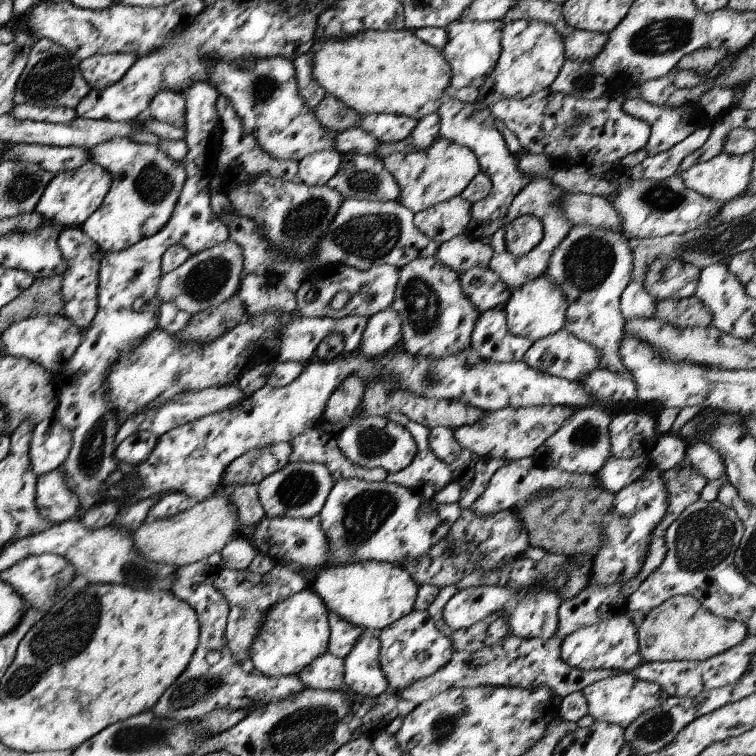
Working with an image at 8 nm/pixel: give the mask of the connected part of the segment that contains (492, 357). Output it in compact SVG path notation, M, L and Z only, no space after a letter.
M490 309L476 321L470 348L487 361L509 363L522 361L532 343L529 338L513 335L508 330L504 310Z

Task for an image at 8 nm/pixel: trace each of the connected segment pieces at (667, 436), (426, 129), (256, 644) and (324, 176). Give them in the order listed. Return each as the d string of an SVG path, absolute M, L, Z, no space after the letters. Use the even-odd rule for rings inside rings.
M664 433L657 437L654 448L648 452L648 460L661 472L678 466L686 457L688 443L676 434Z
M438 113L425 116L418 121L416 128L410 136L407 136L403 141L397 143L380 143L376 149L375 155L383 159L385 156L402 153L410 154L420 152L430 148L439 136L440 117Z
M308 586L268 610L259 635L252 643L247 668L269 677L298 676L313 660L327 652L330 635L329 612Z
M336 149L309 154L299 161L296 179L309 187L326 185L338 172L341 162L342 154Z

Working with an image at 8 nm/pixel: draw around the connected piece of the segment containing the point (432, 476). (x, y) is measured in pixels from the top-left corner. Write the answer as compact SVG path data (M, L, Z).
M396 411L389 412L386 417L410 431L417 444L417 453L406 468L397 473L388 473L385 480L400 484L401 487L424 497L424 500L432 499L436 492L451 482L451 470L432 452L429 445L430 429Z

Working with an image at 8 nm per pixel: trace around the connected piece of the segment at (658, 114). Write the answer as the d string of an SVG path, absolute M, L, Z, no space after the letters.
M632 97L623 101L623 109L629 115L645 120L650 125L651 133L645 146L650 157L670 150L670 147L676 146L676 144L688 138L696 129L709 126L711 122L699 103L686 103L672 108L652 104L642 97Z

